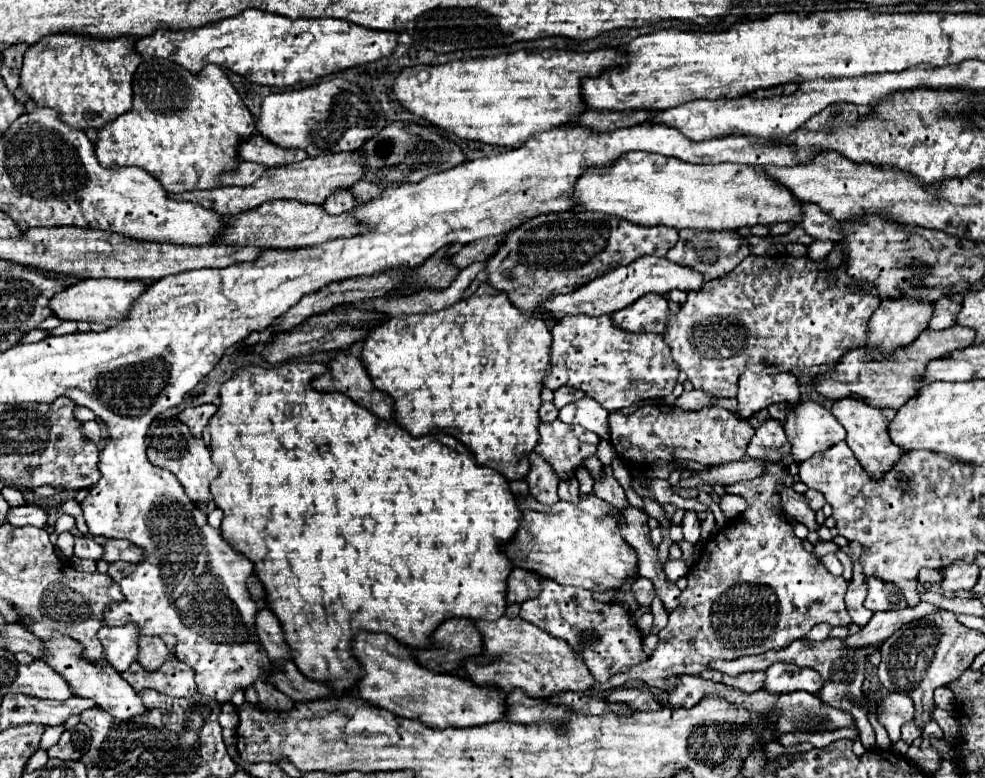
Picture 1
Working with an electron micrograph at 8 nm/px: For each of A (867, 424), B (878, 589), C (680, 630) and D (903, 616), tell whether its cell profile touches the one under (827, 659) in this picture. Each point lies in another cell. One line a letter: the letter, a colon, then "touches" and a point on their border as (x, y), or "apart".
A: apart
B: apart
C: touches (754, 654)
D: touches (859, 647)

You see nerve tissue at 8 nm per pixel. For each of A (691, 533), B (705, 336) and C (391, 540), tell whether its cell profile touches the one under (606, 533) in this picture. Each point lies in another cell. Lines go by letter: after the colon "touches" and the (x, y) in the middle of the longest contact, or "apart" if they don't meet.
A: apart
B: apart
C: touches (515, 533)

